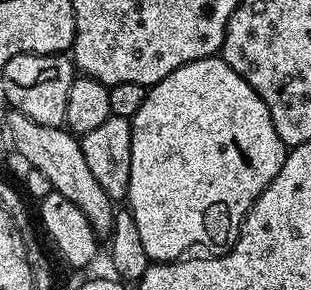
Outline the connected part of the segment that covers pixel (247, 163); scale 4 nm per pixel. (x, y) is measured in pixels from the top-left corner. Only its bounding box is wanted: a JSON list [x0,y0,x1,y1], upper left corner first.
[126,57,286,263]

